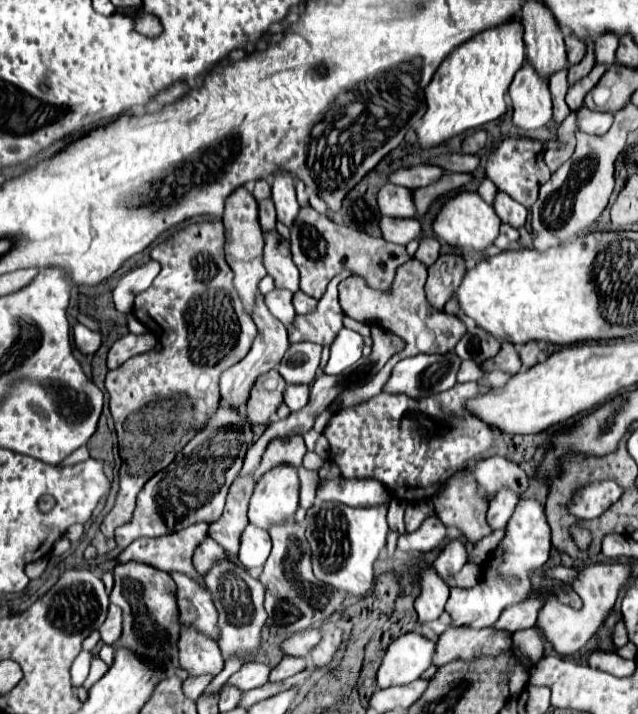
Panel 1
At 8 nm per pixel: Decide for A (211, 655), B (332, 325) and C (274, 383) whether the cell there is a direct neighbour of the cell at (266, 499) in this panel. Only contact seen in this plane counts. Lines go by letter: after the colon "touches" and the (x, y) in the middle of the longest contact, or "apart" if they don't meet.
A: apart
B: apart
C: apart

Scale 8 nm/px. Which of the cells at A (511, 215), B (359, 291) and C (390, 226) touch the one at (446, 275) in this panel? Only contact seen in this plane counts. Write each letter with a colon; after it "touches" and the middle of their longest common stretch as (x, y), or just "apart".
A: apart
B: touches (426, 295)
C: apart

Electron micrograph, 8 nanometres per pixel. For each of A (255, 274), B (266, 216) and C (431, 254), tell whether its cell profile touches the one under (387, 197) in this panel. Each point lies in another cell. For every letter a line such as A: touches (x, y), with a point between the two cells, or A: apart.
A: apart
B: apart
C: apart

